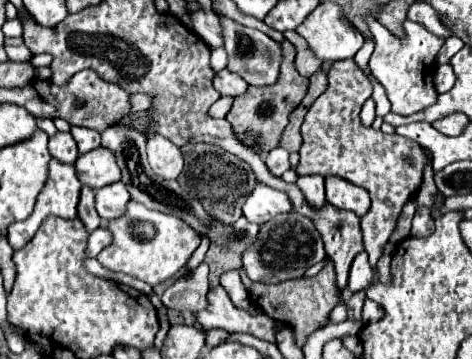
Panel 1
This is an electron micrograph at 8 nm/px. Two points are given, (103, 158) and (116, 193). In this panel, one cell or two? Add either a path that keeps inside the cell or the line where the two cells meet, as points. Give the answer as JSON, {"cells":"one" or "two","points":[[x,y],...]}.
{"cells":"two","points":[[95,191],[98,188],[103,188],[104,186],[114,184],[114,182],[121,181]]}

